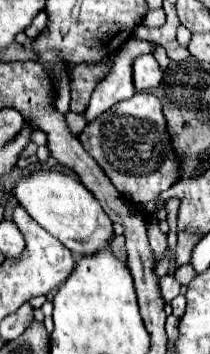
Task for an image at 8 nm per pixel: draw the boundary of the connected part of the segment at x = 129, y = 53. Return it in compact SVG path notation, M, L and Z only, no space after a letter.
M128 39L122 49L118 51L112 69L108 71L108 75L96 85L90 105L86 109L86 121L90 123L92 119L96 119L98 115L102 115L104 111L108 111L110 107L114 107L118 101L130 99L136 89L132 83L132 59L136 59L136 55L146 55L146 53L154 53L156 45L150 41L140 41L140 39Z

